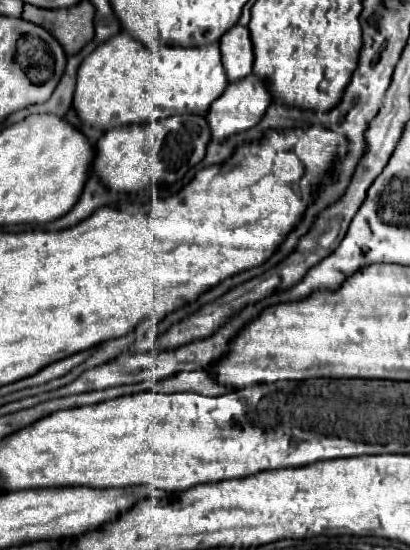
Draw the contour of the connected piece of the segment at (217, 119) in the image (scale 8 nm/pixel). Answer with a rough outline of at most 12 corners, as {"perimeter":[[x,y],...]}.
{"perimeter":[[255,75],[229,83],[207,111],[211,141],[249,131],[271,97]]}

